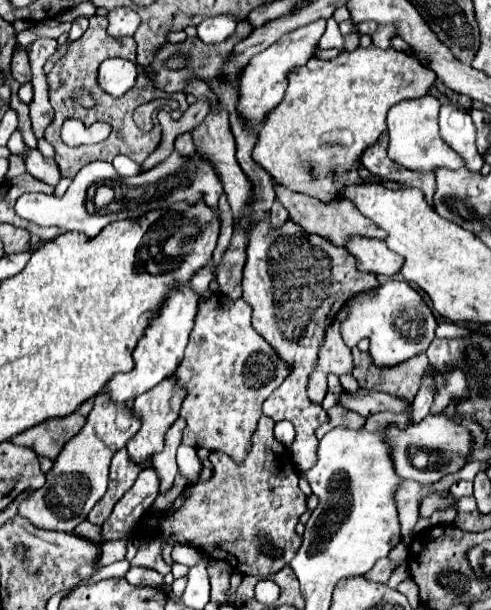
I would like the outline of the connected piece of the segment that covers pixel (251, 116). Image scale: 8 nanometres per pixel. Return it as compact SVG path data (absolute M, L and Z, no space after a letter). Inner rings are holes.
M326 19L312 21L304 27L298 27L290 33L286 33L266 51L262 51L260 55L254 55L250 59L250 63L244 67L244 73L238 83L238 103L236 103L236 111L248 129L256 129L264 121L264 117L280 103L280 99L284 97L284 91L286 91L288 71L292 67L304 65L314 55L316 45L318 45L320 37L324 35L324 31L326 31Z

